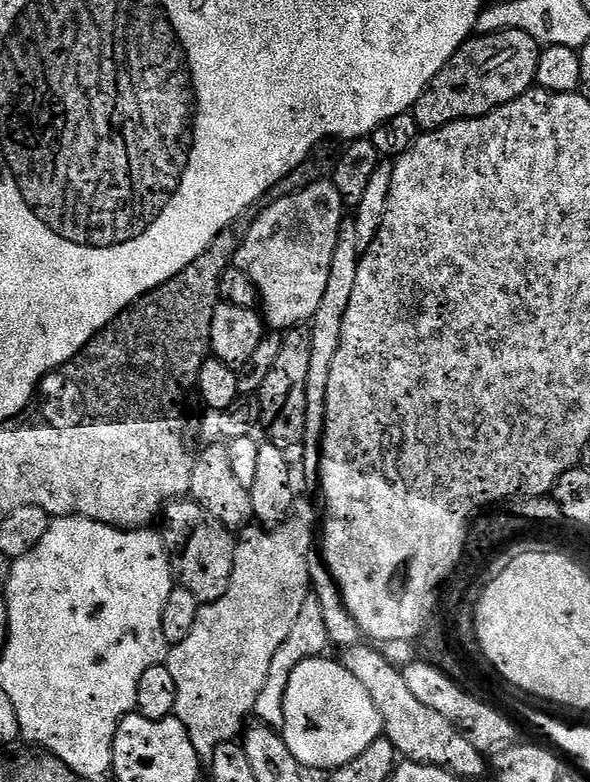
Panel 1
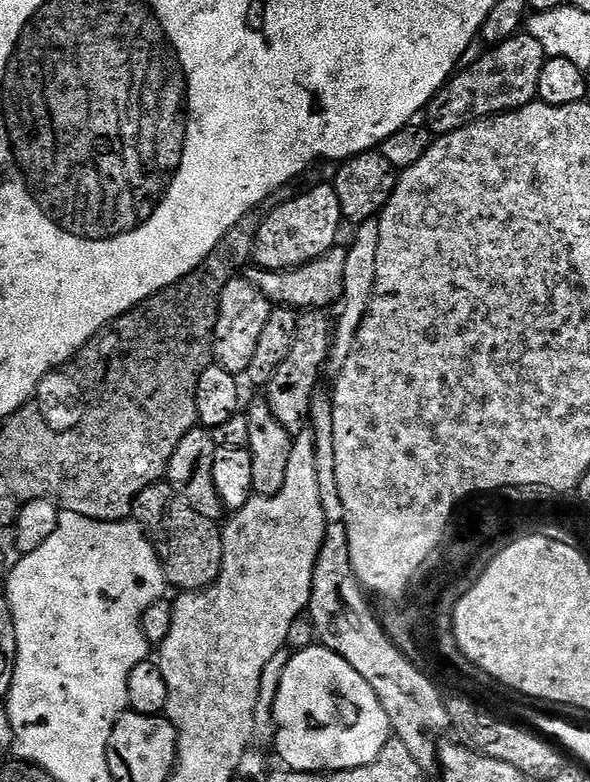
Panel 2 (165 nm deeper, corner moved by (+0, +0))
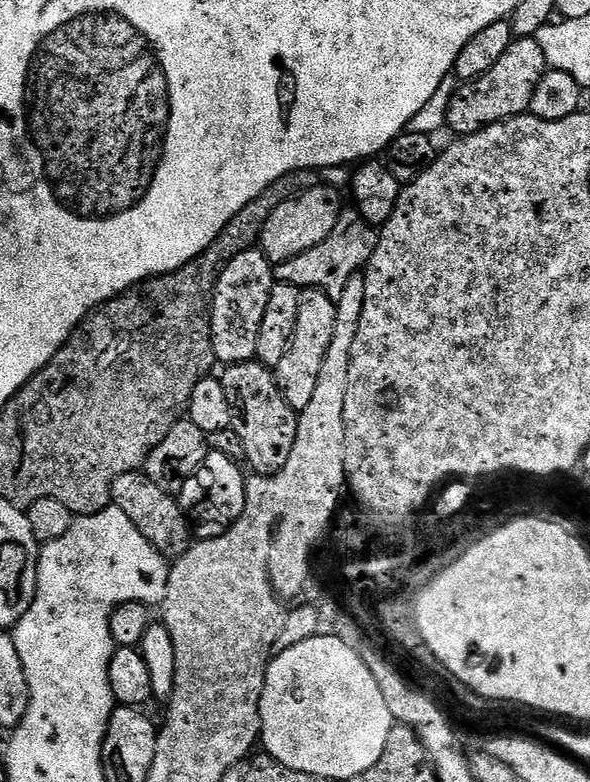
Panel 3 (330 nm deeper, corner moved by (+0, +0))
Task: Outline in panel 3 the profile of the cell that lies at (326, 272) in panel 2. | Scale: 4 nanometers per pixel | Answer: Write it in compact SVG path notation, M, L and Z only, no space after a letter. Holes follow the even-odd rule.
M355 206L345 207L338 222L334 222L330 238L322 238L322 242L318 242L314 250L306 250L306 254L298 254L298 258L290 258L274 266L275 283L289 284L298 289L317 288L334 301L342 298L346 282L350 282L352 276L368 267L376 249L377 235L374 225L366 222L366 218L362 218Z

